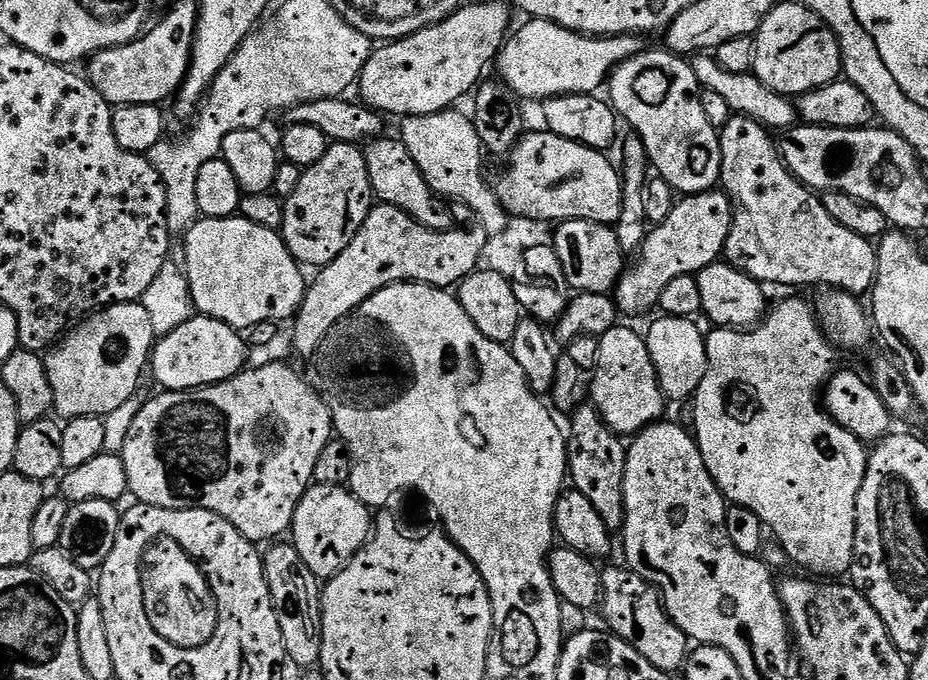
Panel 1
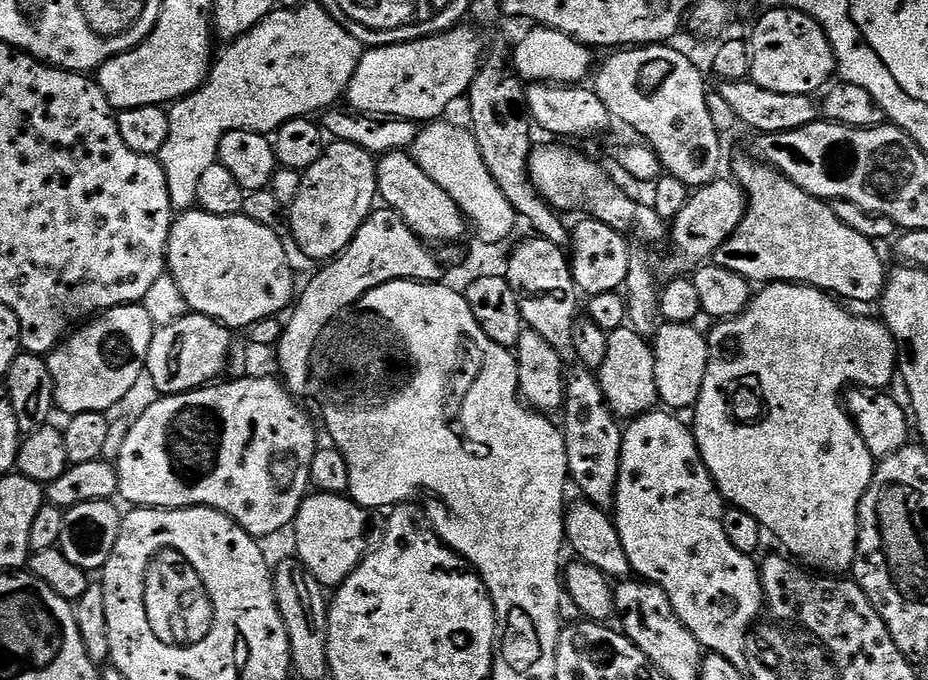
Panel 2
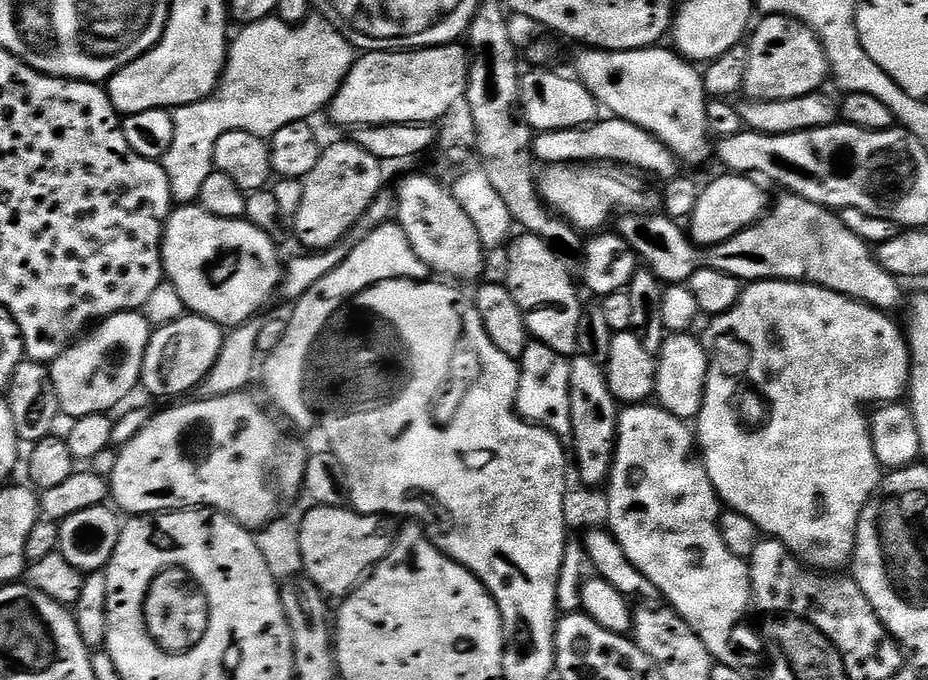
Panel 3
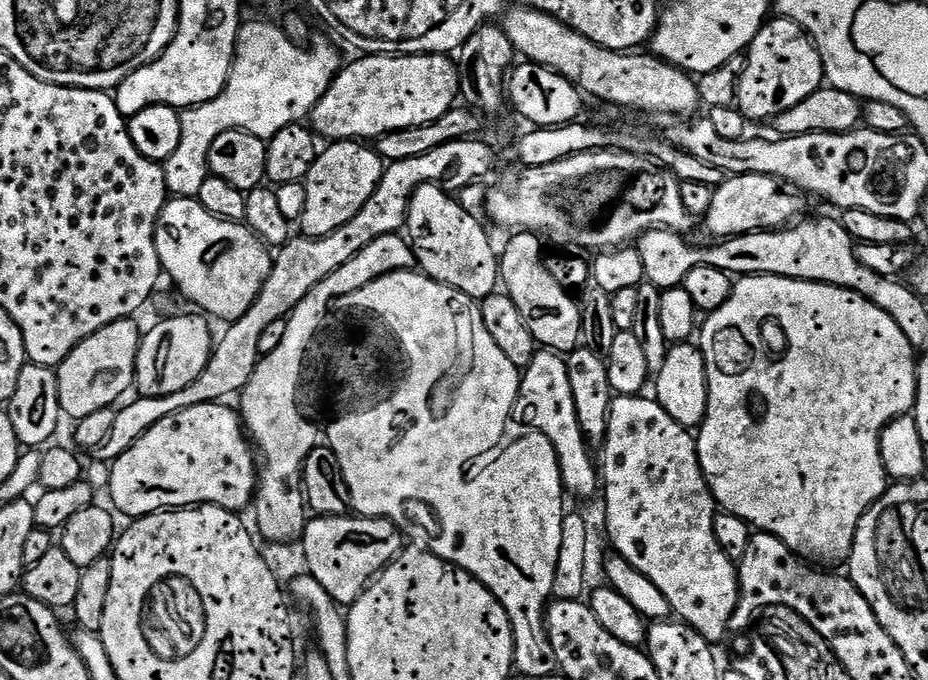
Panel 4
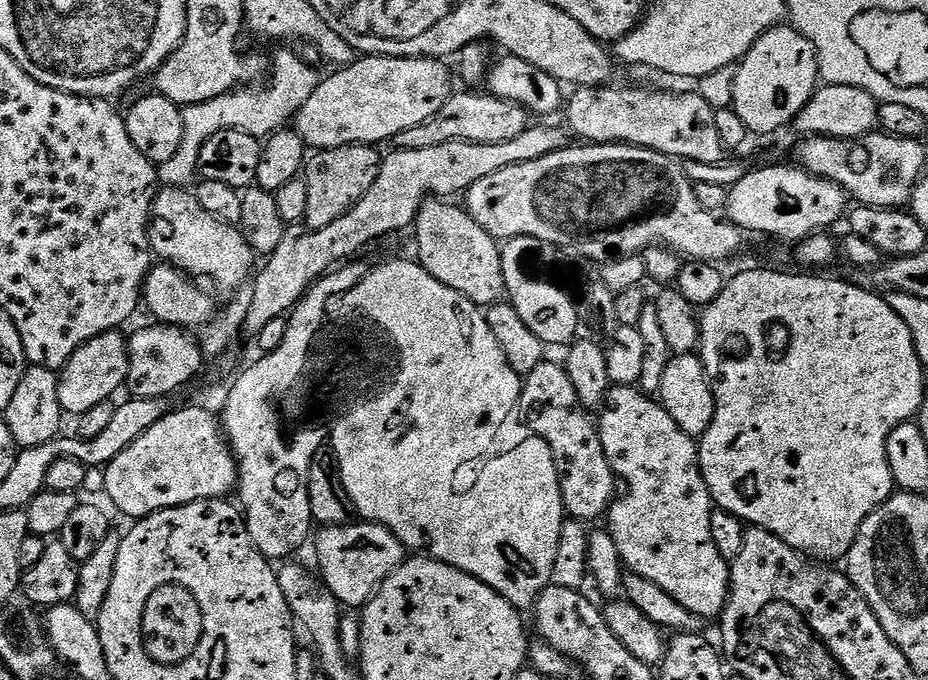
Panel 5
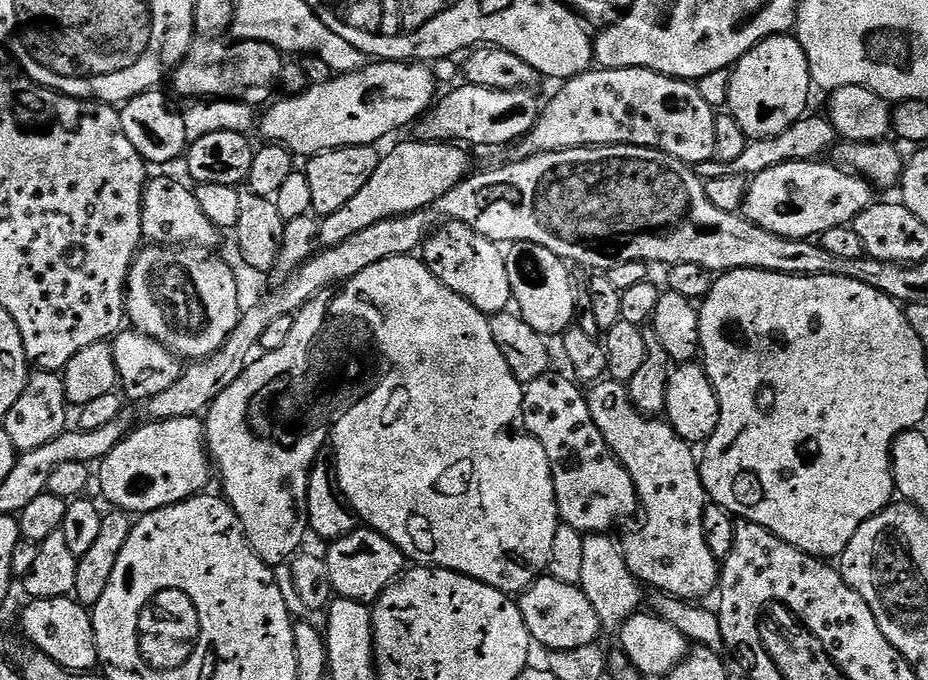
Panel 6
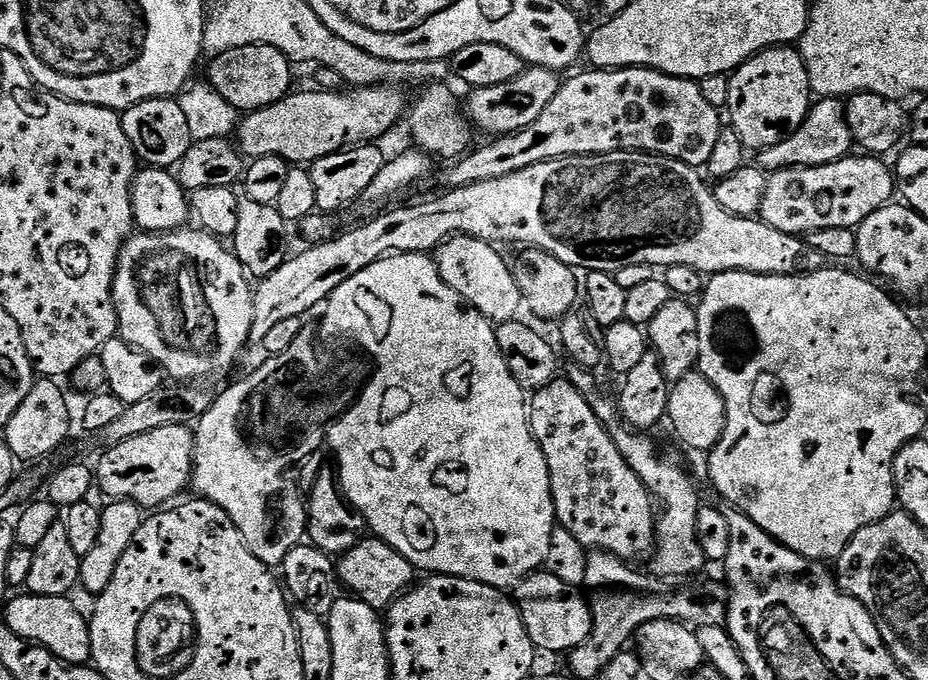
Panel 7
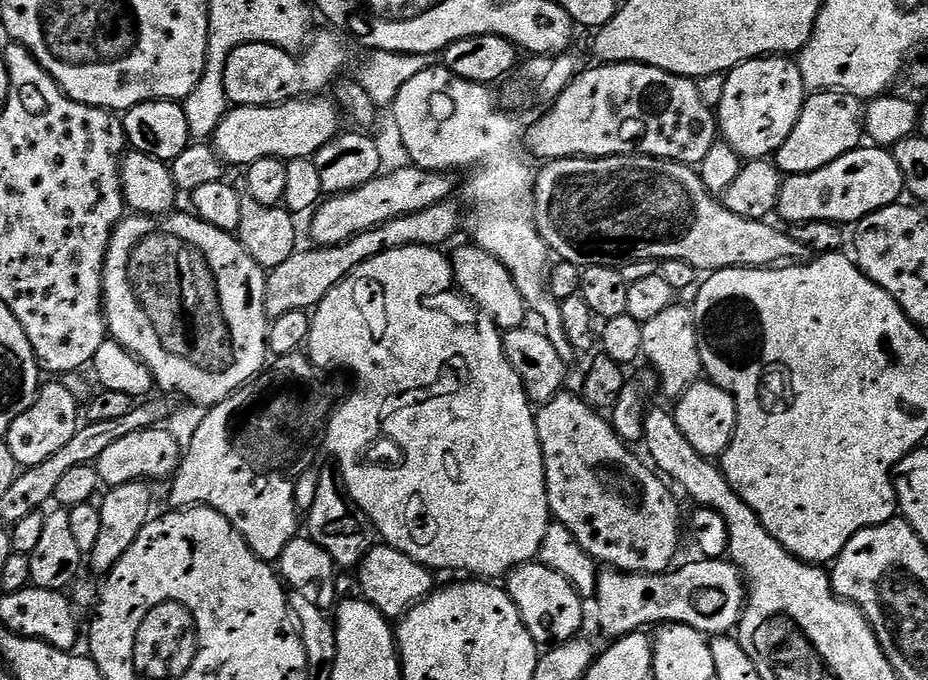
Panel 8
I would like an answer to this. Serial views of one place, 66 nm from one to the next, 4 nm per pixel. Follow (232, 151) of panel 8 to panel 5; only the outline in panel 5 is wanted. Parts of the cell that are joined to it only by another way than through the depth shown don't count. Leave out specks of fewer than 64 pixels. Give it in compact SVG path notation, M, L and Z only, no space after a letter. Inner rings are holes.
M364 56L356 58L347 67L341 67L333 76L328 76L317 83L314 94L306 98L306 102L294 117L294 130L302 137L305 145L312 150L344 148L348 144L380 146L383 140L391 141L402 130L410 130L410 126L418 126L438 110L454 94L452 76L443 59L413 58L410 56Z

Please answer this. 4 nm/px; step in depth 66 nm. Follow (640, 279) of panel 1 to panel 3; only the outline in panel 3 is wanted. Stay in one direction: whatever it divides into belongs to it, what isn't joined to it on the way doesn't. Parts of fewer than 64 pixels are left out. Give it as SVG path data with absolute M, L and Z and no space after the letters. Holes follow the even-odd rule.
M723 174L701 187L700 197L686 224L686 232L693 244L713 248L715 244L734 238L742 230L756 223L770 204L770 196L763 192L757 181L748 174Z

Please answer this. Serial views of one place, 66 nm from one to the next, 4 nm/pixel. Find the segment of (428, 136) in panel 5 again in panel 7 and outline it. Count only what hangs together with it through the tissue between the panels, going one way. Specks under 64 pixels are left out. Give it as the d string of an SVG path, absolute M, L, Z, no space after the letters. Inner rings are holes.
M525 67L523 74L502 86L471 89L467 93L469 95L468 104L466 100L467 119L477 129L480 127L482 131L489 132L489 137L492 138L521 132L526 130L526 126L530 126L530 122L535 122L541 116L546 106L550 106L554 94L558 94L561 83L561 73L552 72L548 68Z

